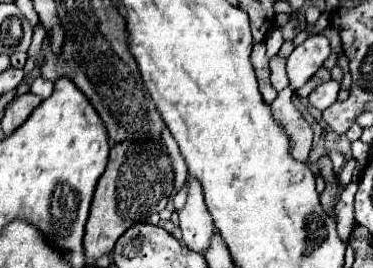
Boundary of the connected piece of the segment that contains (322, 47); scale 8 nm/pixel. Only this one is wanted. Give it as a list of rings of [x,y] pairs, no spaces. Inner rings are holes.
[[[324,33],[310,35],[302,45],[298,45],[290,53],[288,65],[286,65],[290,87],[292,89],[302,87],[322,67],[322,63],[328,59],[330,51],[332,51],[330,41]]]

